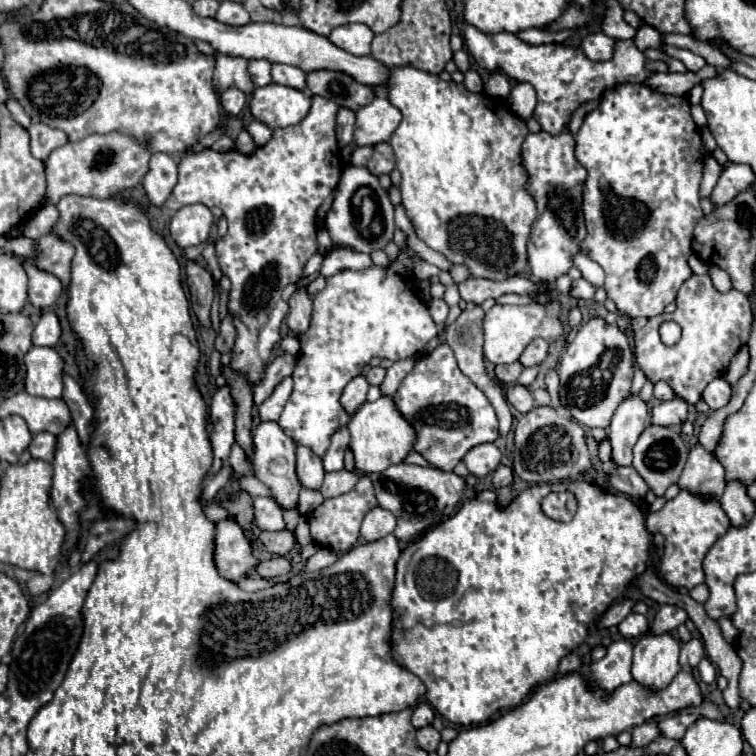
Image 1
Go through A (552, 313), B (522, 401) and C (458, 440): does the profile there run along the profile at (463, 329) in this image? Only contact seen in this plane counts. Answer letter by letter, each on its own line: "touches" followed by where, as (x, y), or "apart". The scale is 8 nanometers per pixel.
A: touches (482, 338)
B: touches (506, 399)
C: touches (475, 385)

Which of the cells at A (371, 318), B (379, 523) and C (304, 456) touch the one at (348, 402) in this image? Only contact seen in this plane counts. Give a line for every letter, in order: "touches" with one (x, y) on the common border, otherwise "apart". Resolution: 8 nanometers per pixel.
A: touches (342, 393)
B: apart
C: apart

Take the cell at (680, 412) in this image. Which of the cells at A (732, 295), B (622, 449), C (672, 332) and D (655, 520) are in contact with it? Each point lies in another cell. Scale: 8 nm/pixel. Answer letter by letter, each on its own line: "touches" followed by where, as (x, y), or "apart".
A: touches (683, 399)
B: touches (648, 415)
C: apart
D: apart

